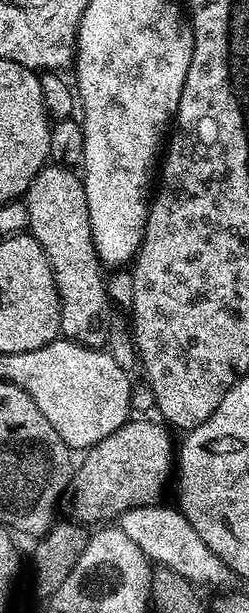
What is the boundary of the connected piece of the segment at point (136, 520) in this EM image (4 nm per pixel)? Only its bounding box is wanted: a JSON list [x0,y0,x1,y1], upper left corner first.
[116,503,232,587]

